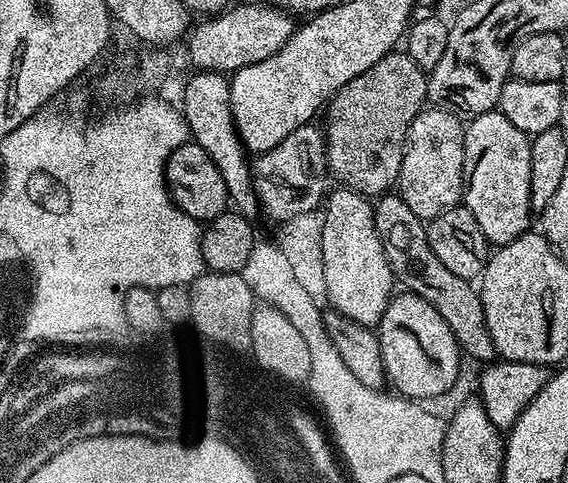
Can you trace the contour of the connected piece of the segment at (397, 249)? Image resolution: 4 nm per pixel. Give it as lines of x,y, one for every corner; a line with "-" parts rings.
386,193
380,196
373,203
373,220
375,221
375,229
379,233
379,241
383,241
383,253
391,265
394,280
400,286
402,283
405,286
402,288
408,294
423,297
423,301
427,301
427,305
431,305
437,310
439,317
443,317
443,321
447,321
447,327
451,329
451,333
455,333
455,341
468,358
470,355
471,358
478,359
481,365
496,360
498,354
491,341
487,321
483,317
483,301
481,300
480,290
470,280
455,277
455,273
451,273
451,269
447,269
447,265
443,265
443,261
439,261
439,257
435,257
435,253
429,244
429,233
426,224
418,215
411,213
411,209
407,209
407,205
401,199
400,194

